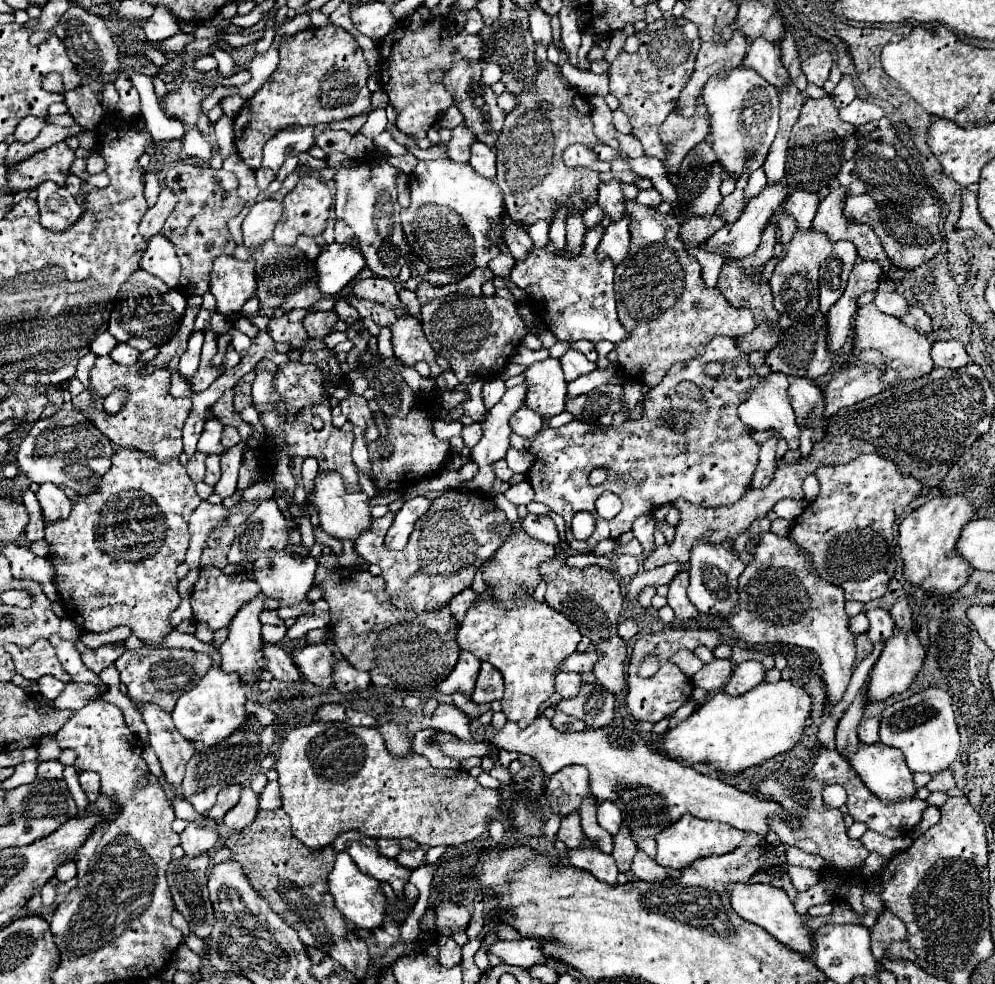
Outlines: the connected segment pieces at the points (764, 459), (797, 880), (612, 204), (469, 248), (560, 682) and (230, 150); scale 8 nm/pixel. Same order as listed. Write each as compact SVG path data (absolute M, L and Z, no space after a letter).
M770 437L766 443L760 445L760 461L756 465L756 471L752 475L752 487L766 487L772 477L774 477L774 469L776 469L776 437Z
M790 867L790 877L792 877L792 883L798 891L806 891L810 889L812 885L816 885L820 881L820 875L814 873L812 869L804 869L804 867Z
M608 181L598 185L598 205L610 217L610 221L620 221L624 217L624 195L618 181Z
M434 159L434 161L420 161L410 175L410 195L412 203L402 209L402 227L406 233L406 241L416 253L420 261L428 265L430 271L444 271L448 275L466 277L478 267L488 267L488 263L500 253L500 247L492 243L486 235L496 229L498 239L502 239L502 219L506 215L504 209L504 193L498 185L490 179L478 175L470 163L454 163L450 159Z
M558 673L556 675L556 693L562 699L572 699L582 687L582 677L578 673Z
M222 117L216 125L214 125L214 133L216 133L216 143L220 149L220 157L228 159L230 155L234 155L234 131L232 131L232 119L230 117Z

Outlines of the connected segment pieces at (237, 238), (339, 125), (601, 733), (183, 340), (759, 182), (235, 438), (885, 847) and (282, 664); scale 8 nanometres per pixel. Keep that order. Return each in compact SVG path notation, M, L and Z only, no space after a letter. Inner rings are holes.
M245 207L239 215L231 218L228 221L228 224L227 224L228 229L237 245L243 244L243 235L241 233L241 225L248 212L249 212L249 208ZM241 216L243 216L243 218L241 218Z
M368 107L364 113L356 115L356 117L350 117L350 119L340 119L340 121L334 121L334 123L328 123L328 127L330 127L330 129L344 129L344 131L348 131L350 135L356 135L356 133L360 131L360 127L366 123L368 113L370 113L370 107Z
M540 717L522 731L512 721L508 721L502 731L488 725L484 737L506 751L530 755L540 763L548 777L562 767L584 765L590 773L592 795L598 801L610 799L616 803L622 809L624 825L632 831L632 835L656 837L664 825L670 825L672 821L678 821L682 815L690 813L698 819L728 823L740 831L756 833L760 839L764 839L770 831L772 819L788 819L788 813L780 803L738 791L720 779L698 773L690 765L668 759L652 751L638 733L616 723L604 729L586 729L582 733L560 733L546 717Z
M188 307L186 309L186 315L182 319L182 325L178 329L178 333L174 335L174 339L166 345L160 347L160 353L156 359L152 359L150 363L144 365L144 369L160 369L160 367L168 367L168 369L178 369L178 361L188 345L188 337L194 329L194 321L196 321L196 315L198 315L198 309L192 309Z
M756 169L756 171L750 175L748 185L746 185L746 189L744 189L744 199L746 199L746 203L748 203L750 199L754 199L756 195L760 195L764 187L766 187L766 175L764 175L764 169Z
M224 427L224 431L222 431L222 445L226 447L226 449L230 449L230 447L234 447L234 445L238 445L242 439L240 439L240 435L238 435L238 431L236 431L236 427Z
M866 831L866 835L862 837L862 843L866 845L868 851L876 851L878 855L882 857L894 857L898 853L905 851L913 843L912 835L903 835L903 837L897 837L894 839L888 839L876 831Z
M266 645L264 647L264 657L268 661L266 669L278 681L302 681L304 679L302 675L298 675L296 665L292 665L292 657L280 645Z

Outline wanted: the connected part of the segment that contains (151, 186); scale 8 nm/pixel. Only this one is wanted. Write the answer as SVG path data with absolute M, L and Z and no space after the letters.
M146 169L146 189L144 189L144 197L146 197L148 207L152 203L156 203L158 193L160 193L160 179L158 179L156 173L152 173L150 169Z

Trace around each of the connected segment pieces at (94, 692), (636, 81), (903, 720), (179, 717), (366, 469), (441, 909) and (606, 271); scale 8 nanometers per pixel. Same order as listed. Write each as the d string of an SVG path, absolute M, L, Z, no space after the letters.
M66 683L66 687L60 693L60 697L56 697L54 707L56 709L72 709L72 711L78 711L84 705L88 705L90 699L94 701L98 697L100 697L100 691L92 683Z
M662 17L650 23L644 31L638 31L640 49L636 53L622 51L612 67L610 67L610 93L618 99L620 109L628 115L632 125L632 135L640 139L644 153L656 159L664 159L664 145L658 137L660 125L674 109L676 99L688 77L692 75L692 67L696 61L696 53L700 49L698 27L684 17Z
M928 687L908 699L900 699L894 705L886 707L880 719L880 743L900 749L910 771L914 773L926 771L930 775L936 775L950 767L950 763L958 757L960 733L948 693L938 687Z
M214 665L192 691L184 693L172 711L172 721L176 729L186 739L200 741L204 745L216 745L224 737L230 737L234 731L244 727L248 717L250 713L246 711L246 693L242 681L238 679L238 675L222 673L218 665Z
M354 427L354 435L356 435L356 441L354 441L354 449L352 449L352 461L360 473L364 473L366 477L372 477L372 469L370 469L372 461L368 457L368 447L364 443L364 431Z
M446 901L446 905L444 903L434 905L434 911L436 911L438 933L450 935L450 933L468 929L468 923L470 923L470 917L472 917L468 907L452 903L452 901Z
M596 225L584 235L584 245L578 257L568 259L564 255L556 255L554 247L548 245L546 249L534 247L528 259L518 261L510 273L510 279L524 289L540 309L548 307L548 323L552 325L552 333L560 341L592 341L598 343L602 339L620 343L628 337L628 331L618 321L616 313L616 299L612 289L612 275L614 265L612 261L598 261L596 245L602 239L602 227Z

